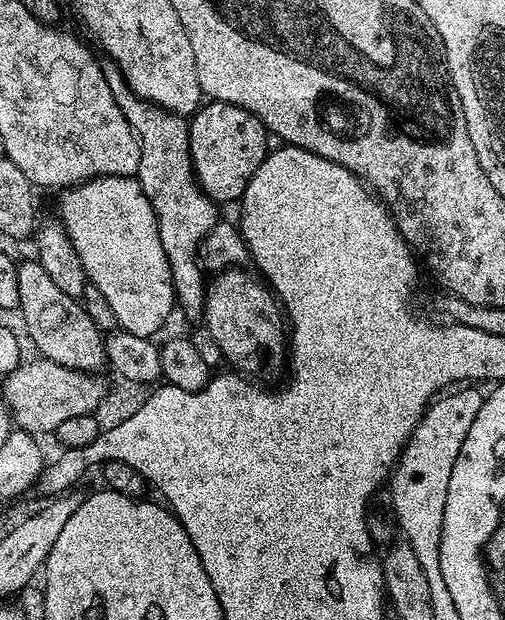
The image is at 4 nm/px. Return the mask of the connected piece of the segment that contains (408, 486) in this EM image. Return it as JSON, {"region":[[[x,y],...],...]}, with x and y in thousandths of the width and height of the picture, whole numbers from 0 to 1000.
{"region":[[[903,626],[887,632],[897,635],[881,634],[865,640],[808,705],[792,742],[772,766],[772,808],[776,826],[784,829],[784,847],[798,873],[820,884],[828,910],[836,910],[836,923],[844,923],[851,955],[871,955],[871,948],[883,948],[871,908],[875,832],[883,819],[883,794],[891,794],[891,761],[899,761],[899,742],[907,742],[915,710],[923,710],[923,697],[931,697],[947,671],[947,658],[954,658],[960,645],[960,637],[943,629],[949,627]]]}

